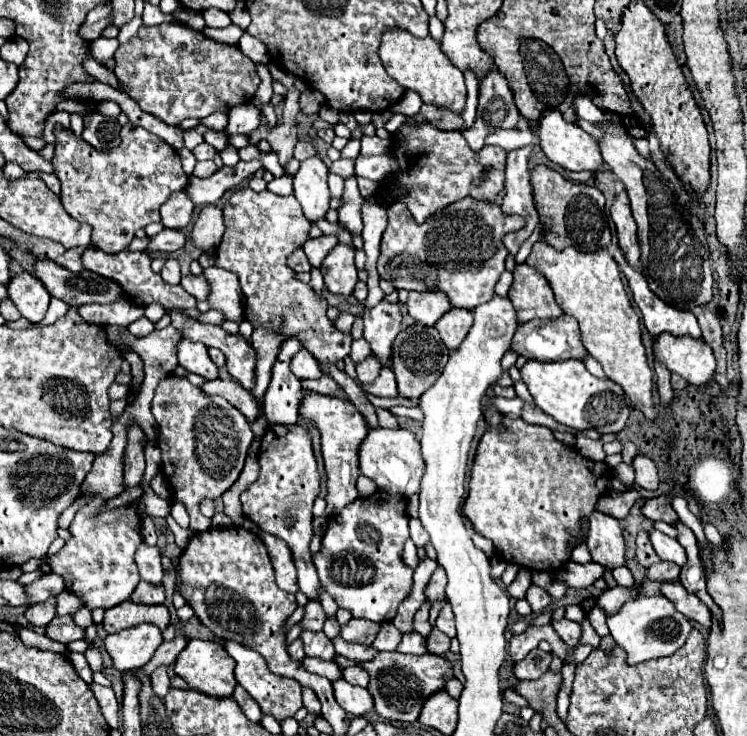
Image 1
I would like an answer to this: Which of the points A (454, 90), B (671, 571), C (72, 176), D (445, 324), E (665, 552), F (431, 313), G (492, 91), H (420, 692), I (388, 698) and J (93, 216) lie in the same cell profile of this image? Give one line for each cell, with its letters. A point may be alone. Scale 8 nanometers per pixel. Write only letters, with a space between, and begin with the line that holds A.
A
B
C J
D
E
F
G
H I

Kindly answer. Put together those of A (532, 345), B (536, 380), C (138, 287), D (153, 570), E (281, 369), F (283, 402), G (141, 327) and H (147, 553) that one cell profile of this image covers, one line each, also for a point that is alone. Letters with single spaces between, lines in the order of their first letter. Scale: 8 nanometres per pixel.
A
B
C
D H
E F
G

